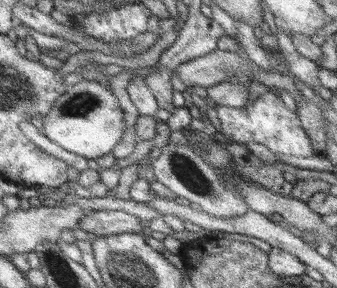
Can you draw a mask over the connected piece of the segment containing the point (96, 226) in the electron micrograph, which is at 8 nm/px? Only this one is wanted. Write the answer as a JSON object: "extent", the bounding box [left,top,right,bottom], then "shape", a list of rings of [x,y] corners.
{"extent":[79,210,148,237],"shape":[[[122,210],[93,211],[82,219],[79,227],[86,232],[92,232],[98,237],[117,234],[141,234],[148,223],[138,216],[128,214]]]}

